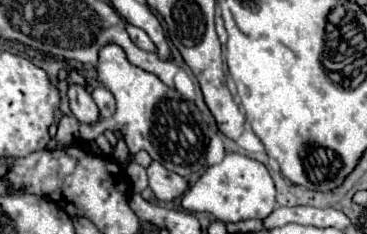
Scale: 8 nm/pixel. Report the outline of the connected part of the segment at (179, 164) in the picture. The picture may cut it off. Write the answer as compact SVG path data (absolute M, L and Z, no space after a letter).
M108 43L98 53L98 81L114 95L116 113L110 119L102 119L98 125L80 125L82 139L96 139L104 129L122 133L128 145L130 159L138 151L148 151L152 159L160 161L166 169L188 177L200 171L206 163L206 135L200 109L182 97L176 89L164 85L154 73L148 73L132 65L124 49L116 43Z

